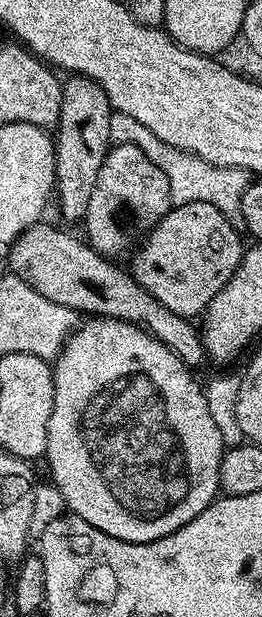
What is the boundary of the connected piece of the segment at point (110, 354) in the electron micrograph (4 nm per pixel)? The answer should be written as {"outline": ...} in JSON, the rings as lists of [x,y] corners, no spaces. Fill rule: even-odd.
{"outline":[[[96,315],[85,320],[73,332],[72,336],[64,343],[64,349],[54,362],[52,378],[54,379],[54,407],[50,411],[50,423],[48,424],[48,452],[46,462],[52,472],[52,481],[56,484],[58,492],[64,496],[64,501],[69,505],[75,516],[86,519],[98,531],[110,535],[114,539],[122,539],[130,543],[150,543],[186,527],[211,501],[216,500],[221,492],[220,464],[224,458],[226,448],[222,441],[221,432],[210,415],[207,400],[204,397],[205,390],[201,382],[192,378],[193,370],[184,364],[166,342],[148,332],[142,325],[137,325],[127,319],[113,317],[111,315]]]}

